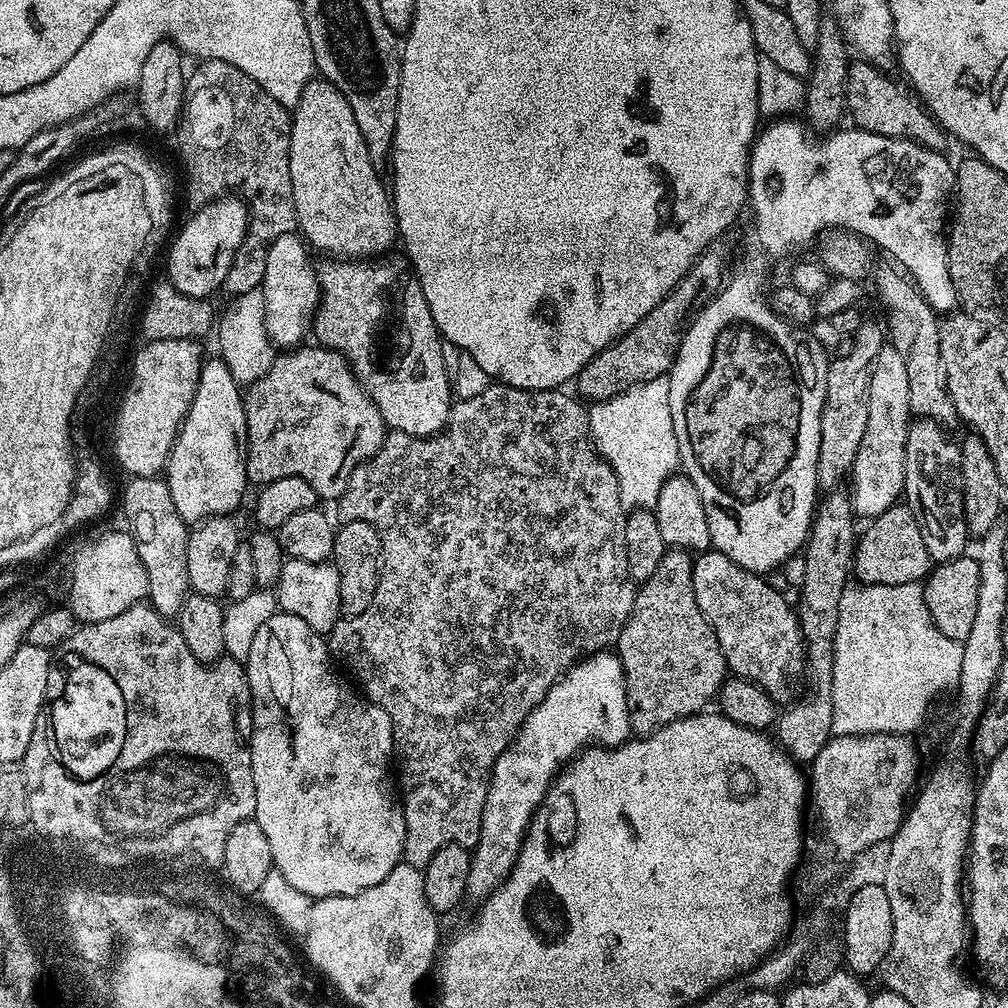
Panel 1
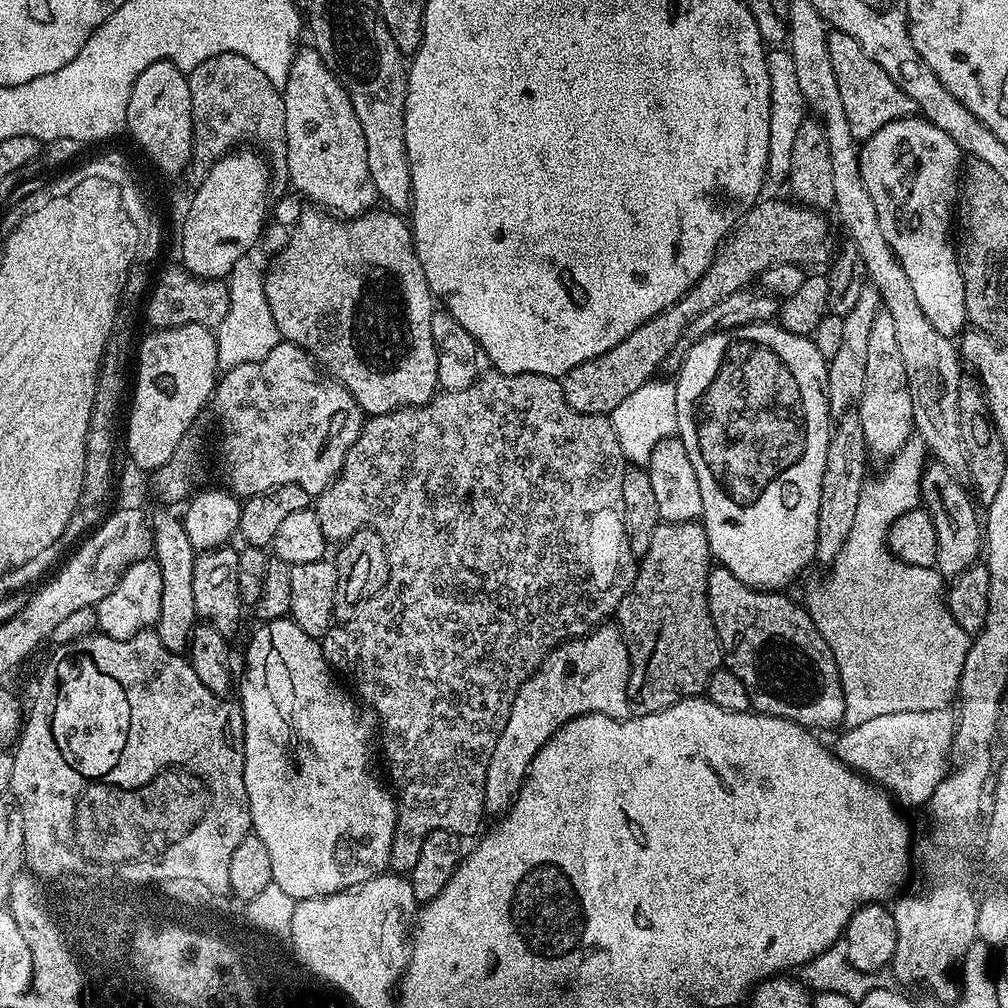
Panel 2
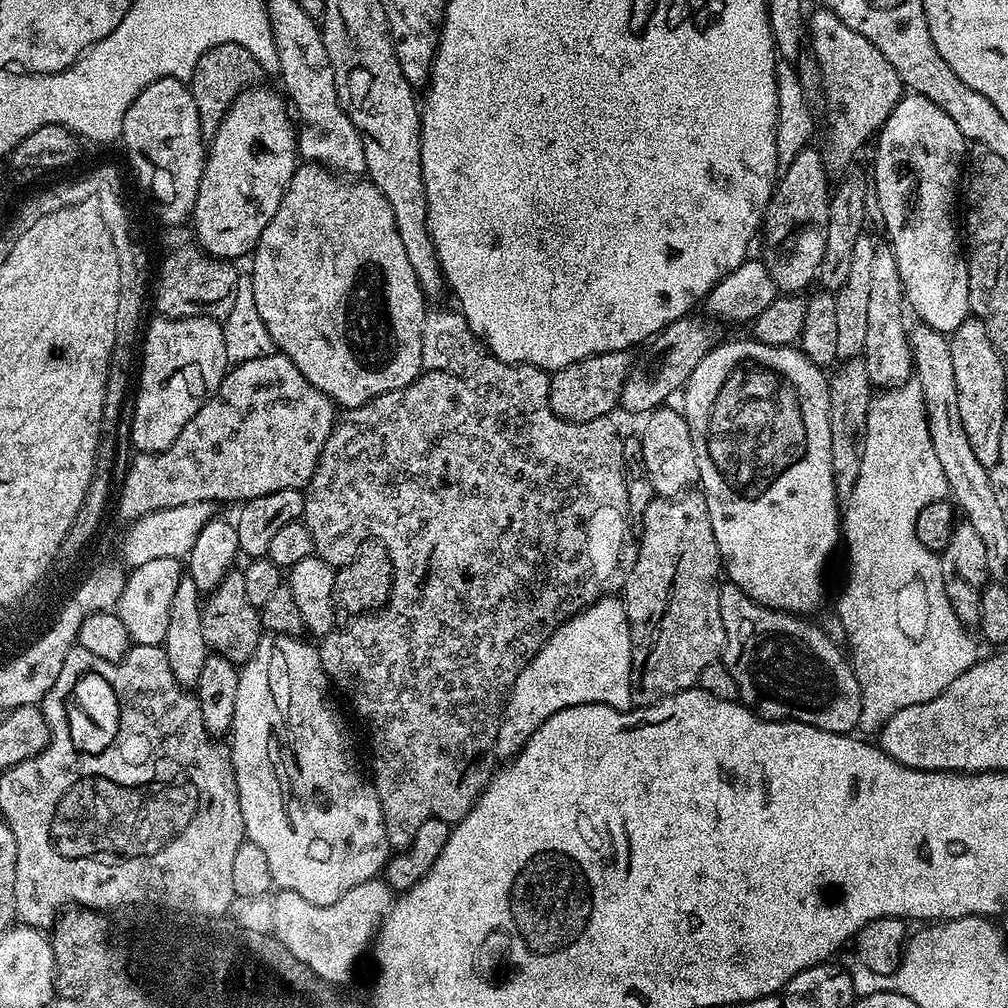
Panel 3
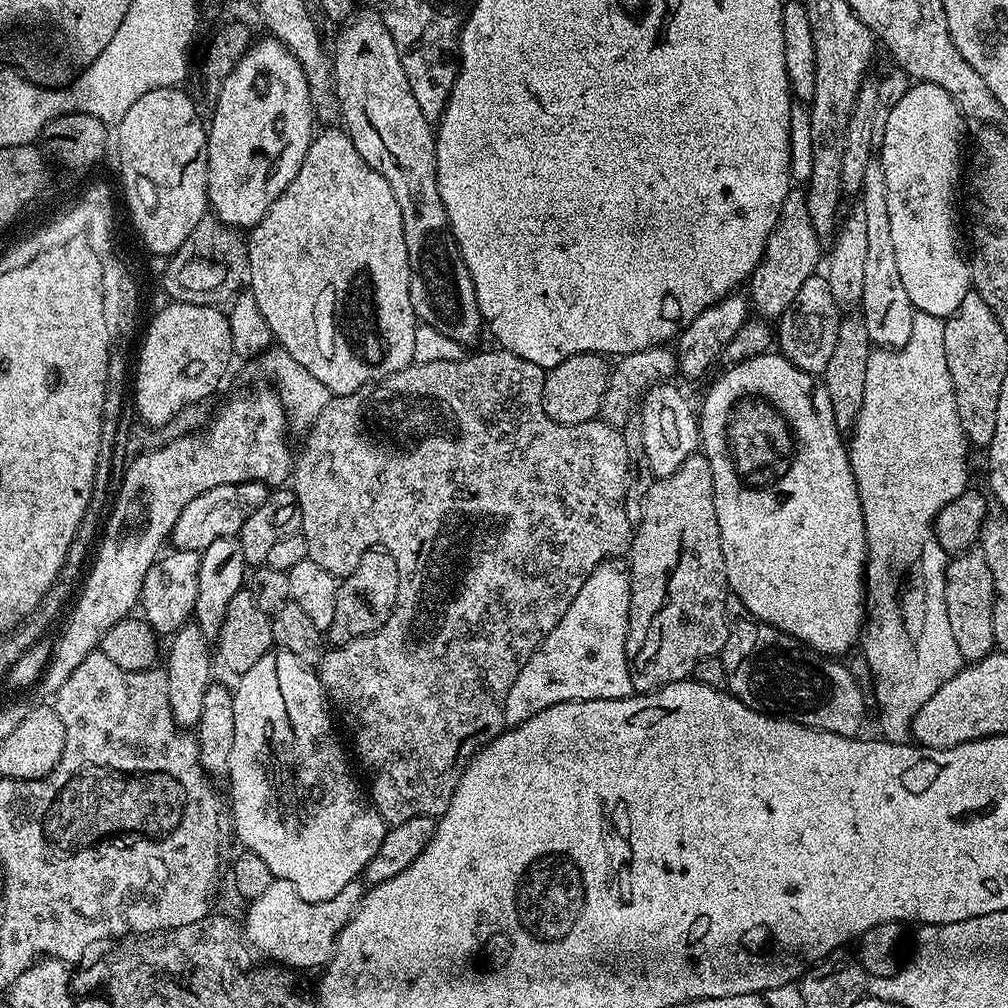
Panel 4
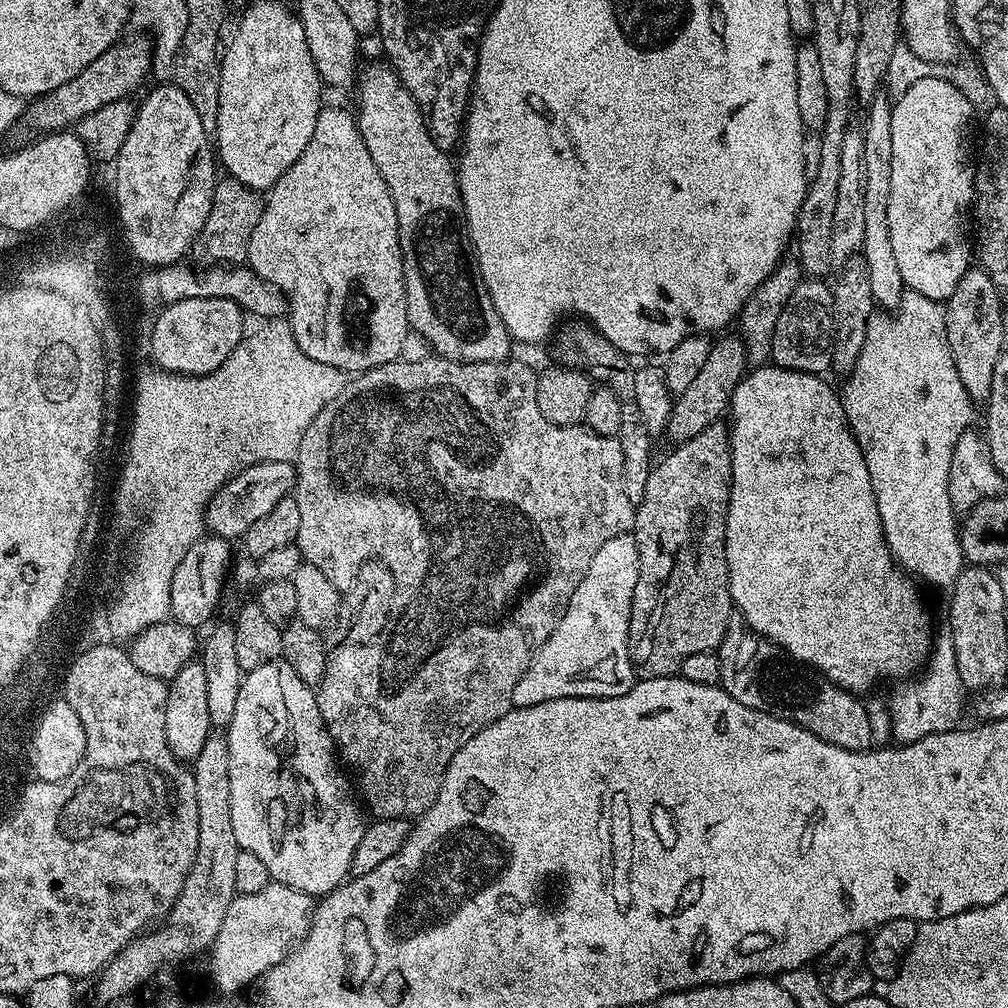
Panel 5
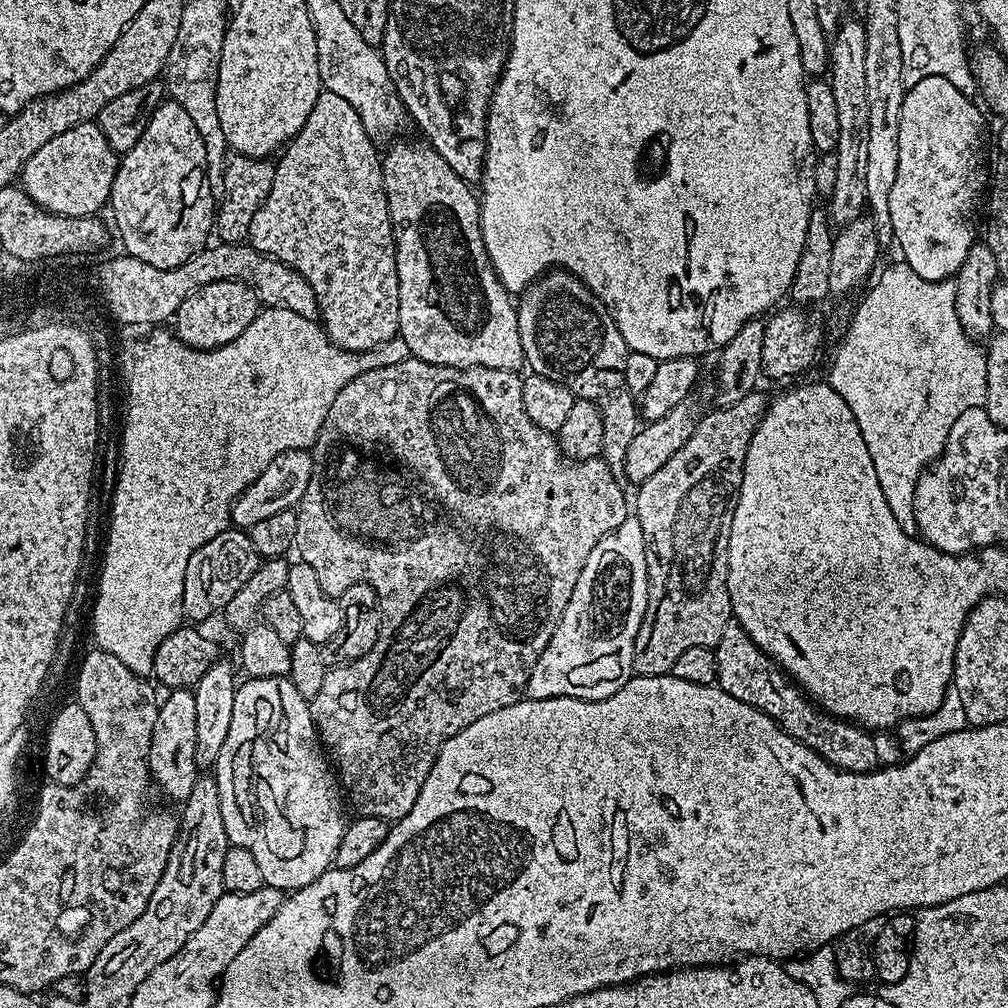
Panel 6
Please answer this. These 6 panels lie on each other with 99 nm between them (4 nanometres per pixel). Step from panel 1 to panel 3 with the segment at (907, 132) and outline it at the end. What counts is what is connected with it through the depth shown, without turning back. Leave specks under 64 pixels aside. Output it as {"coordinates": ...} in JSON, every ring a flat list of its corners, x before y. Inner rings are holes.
{"coordinates":[[817,7,815,11,807,17,806,36,820,67,820,86,828,111,828,144,832,147,823,153,822,159,829,173,840,174,853,163,852,152,879,133,906,89,874,42,862,38,858,30,850,30,832,9]]}

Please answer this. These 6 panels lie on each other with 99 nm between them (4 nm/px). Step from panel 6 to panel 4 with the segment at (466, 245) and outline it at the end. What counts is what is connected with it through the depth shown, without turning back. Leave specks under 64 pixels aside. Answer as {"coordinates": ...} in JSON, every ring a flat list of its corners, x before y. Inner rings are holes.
{"coordinates":[[353,15,336,36,332,70,336,102,340,105,339,119,344,120,342,128,354,142,354,150,358,150,368,165,390,182,390,190,394,190,394,198,398,198,406,254,410,258,410,302,414,302,417,321,441,331,454,342,468,346,471,340,479,338,480,328,482,332,485,323,478,310,472,275,448,229,448,215,438,194,436,133,430,121,422,118,422,106,418,106,414,94,410,94,410,82,406,82,406,70,402,70,398,46,394,46,394,38,390,30,386,30,383,15,360,15]]}

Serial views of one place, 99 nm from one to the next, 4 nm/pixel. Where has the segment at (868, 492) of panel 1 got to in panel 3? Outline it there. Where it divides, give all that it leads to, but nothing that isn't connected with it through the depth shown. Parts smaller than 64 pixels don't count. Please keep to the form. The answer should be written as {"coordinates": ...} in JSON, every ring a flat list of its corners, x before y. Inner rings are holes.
{"coordinates":[[888,246,877,247,872,263,870,281,870,299,868,300,866,313,866,346,862,353,862,359,866,370,870,374,873,385,877,389,887,390,898,384,907,384,913,375,912,347,908,344,909,325,904,325,904,312,906,313,906,301,904,299,904,287,902,278,898,274,898,262,895,251]]}

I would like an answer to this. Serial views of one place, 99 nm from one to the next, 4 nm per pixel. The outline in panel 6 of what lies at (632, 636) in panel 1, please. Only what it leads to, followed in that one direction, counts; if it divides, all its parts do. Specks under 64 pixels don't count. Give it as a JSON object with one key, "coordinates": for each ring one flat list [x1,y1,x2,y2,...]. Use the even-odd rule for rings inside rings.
{"coordinates":[[754,390,738,402,716,406,713,412,712,409,705,411,686,446,682,446,682,450,678,450,678,454,658,470,658,474,650,474,650,478,635,489,634,515,642,526,646,542,648,575,648,609,634,642,632,671,635,675,667,676,684,651,691,650,693,646,715,649,722,638,722,630,733,619,728,593,730,522,734,518,736,495,742,486,746,450,769,403,769,397,764,397,760,390]]}

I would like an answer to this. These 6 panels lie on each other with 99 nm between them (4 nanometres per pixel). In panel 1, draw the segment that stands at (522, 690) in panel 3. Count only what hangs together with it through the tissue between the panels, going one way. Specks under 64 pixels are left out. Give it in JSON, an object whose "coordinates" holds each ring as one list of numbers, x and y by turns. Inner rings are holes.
{"coordinates":[[605,650,602,652,593,652,573,663,572,667,565,671,564,675,550,686,550,690,542,698,542,702,538,702,538,706,534,706,534,710,528,717,524,719,524,725,516,732,516,737,512,739,508,749,494,762,492,767,492,777,488,783,488,793,486,794,486,806,482,810,482,826,480,827,480,837,475,848,471,849,470,859,468,861,468,890,467,899,475,902,483,902,485,898,498,887,503,880,508,877,510,870,516,864,516,859,520,853,520,847,524,844,524,834,527,832,532,815,536,813,544,800,544,795,548,793,548,787,552,785,552,781,556,779,562,766,567,765,569,761,580,755,585,748,589,746,603,746,605,748,618,748,625,740,629,739,630,729,628,726,628,703,626,702,626,686,624,685,624,667,620,661,619,655,615,651]]}

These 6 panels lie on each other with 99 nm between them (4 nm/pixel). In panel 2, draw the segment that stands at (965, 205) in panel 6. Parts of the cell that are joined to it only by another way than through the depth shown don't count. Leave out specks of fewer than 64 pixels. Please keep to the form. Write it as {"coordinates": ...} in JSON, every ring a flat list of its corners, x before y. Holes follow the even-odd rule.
{"coordinates":[[919,115,904,116,868,137,860,148,860,173,878,210,882,234,906,270,922,314,938,334,959,337,968,315,954,243,954,209,962,180,962,153,954,138]]}

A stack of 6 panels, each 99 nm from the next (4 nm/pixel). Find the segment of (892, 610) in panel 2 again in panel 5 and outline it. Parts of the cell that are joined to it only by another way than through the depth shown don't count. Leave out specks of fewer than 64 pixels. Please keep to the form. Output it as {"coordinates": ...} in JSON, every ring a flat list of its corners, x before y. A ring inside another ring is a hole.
{"coordinates":[[905,291,900,299,899,308,895,309,894,314,887,311,877,311,870,318,866,326,866,342,862,342,862,354,858,354,858,362,854,365,848,380,842,387,842,399,844,402,844,413,848,419,848,425,852,427,852,432,856,436,858,446,862,450,862,458,866,458,866,470,870,470,870,486,874,486,874,498,878,502,878,518,882,518,882,530,888,543,888,549,893,560,907,575,917,581,925,580,928,584,933,584,936,588,951,589,952,585,961,574,966,561,960,549,960,538,958,535,958,518,952,506,950,490,950,462,954,454,954,446,963,432,969,431,972,420,972,408,974,402,966,394,962,386,962,378,958,378,958,370,954,366,952,351,946,338,946,318,944,317,945,305,938,300,931,300,917,292],[943,635,935,637,923,671,915,678,901,683,897,687,901,688,893,694,892,700,890,699,892,738,897,745,913,744,930,734,949,732,961,723,960,703,963,702,964,696,966,697,966,689,958,674,958,658,954,658,952,637]]}

